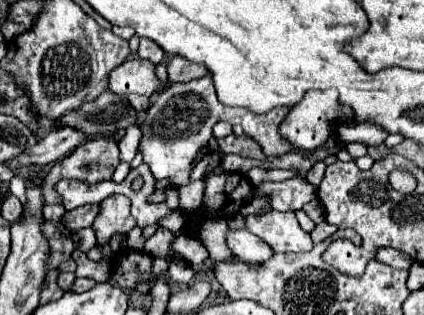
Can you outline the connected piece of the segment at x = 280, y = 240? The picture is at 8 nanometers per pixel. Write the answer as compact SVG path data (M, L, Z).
M272 209L266 215L248 215L246 229L268 243L274 253L300 253L314 247L310 235L300 229L292 211L278 213Z

